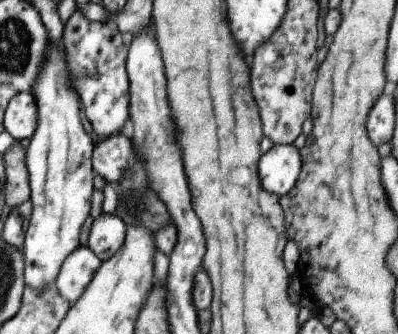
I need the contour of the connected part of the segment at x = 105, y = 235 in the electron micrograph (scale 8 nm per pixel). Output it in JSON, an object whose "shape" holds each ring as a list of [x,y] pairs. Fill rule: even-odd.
{"shape":[[[101,213],[93,220],[86,246],[98,261],[108,260],[120,249],[122,242],[124,242],[124,224],[118,216]]]}

